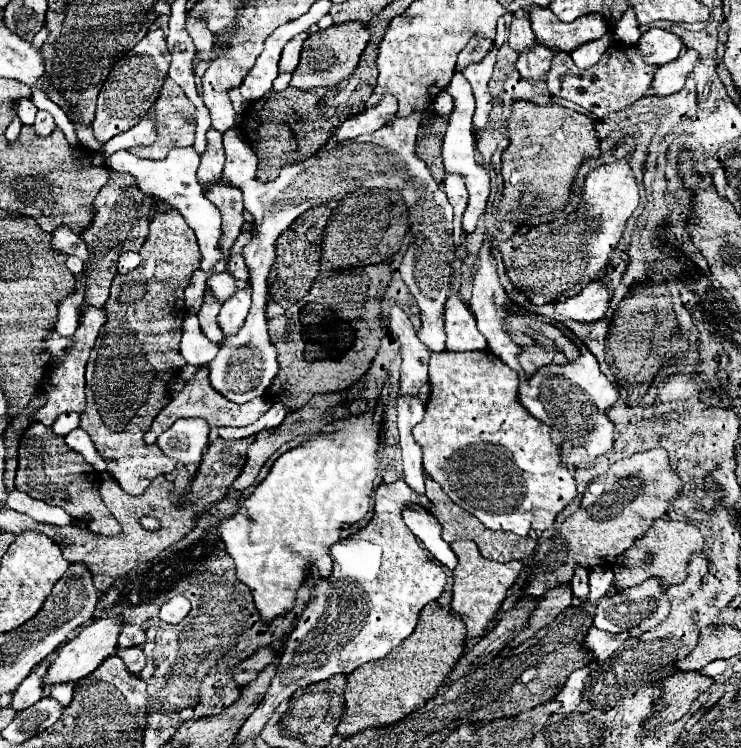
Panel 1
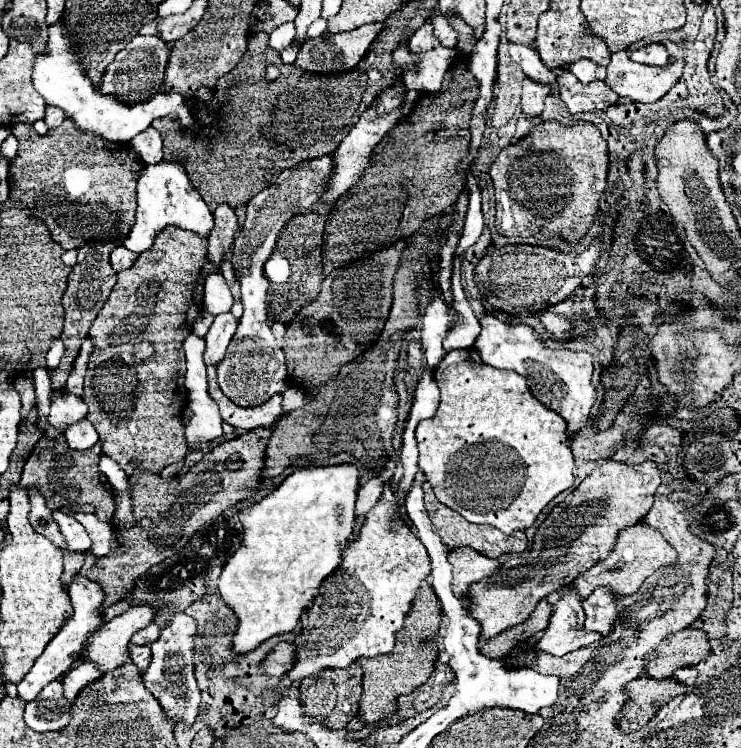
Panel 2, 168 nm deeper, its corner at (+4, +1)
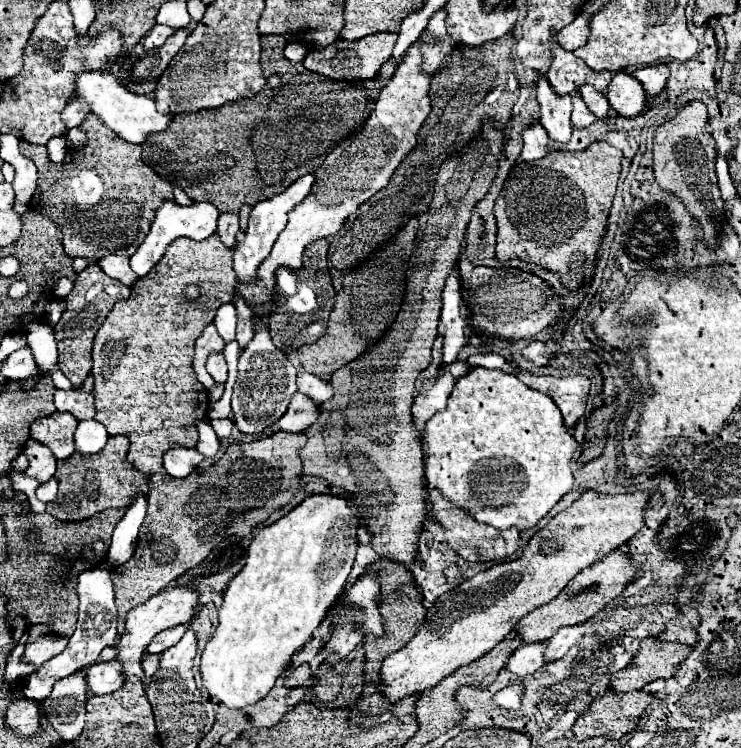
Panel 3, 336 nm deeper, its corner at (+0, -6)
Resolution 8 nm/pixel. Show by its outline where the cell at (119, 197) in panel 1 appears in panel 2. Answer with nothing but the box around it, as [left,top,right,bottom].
[50,243,118,389]

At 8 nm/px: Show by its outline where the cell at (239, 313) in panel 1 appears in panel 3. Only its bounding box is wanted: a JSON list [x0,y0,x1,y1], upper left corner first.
[206,352,228,384]

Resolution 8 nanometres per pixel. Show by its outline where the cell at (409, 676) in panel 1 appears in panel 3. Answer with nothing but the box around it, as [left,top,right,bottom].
[364,558,428,686]

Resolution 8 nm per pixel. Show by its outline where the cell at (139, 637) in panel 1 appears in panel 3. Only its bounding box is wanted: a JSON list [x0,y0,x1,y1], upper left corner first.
[146,624,188,654]

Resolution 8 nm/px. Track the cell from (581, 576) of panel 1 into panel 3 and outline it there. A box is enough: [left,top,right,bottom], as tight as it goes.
[506,642,550,676]

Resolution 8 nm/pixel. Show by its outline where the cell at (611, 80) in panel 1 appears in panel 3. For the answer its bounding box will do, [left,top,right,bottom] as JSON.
[572,94,596,128]

